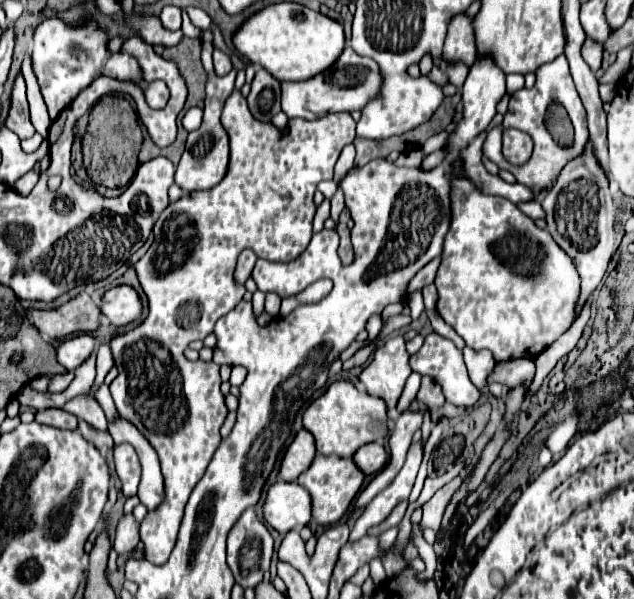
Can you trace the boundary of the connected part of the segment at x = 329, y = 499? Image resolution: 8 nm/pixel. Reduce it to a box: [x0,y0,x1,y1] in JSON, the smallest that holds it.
[298,456,364,526]

